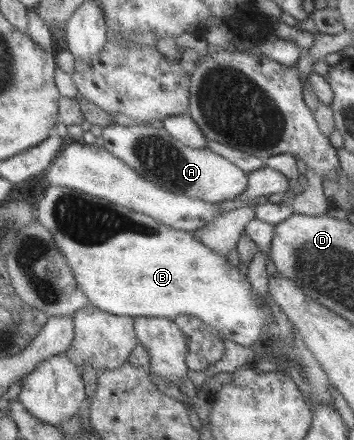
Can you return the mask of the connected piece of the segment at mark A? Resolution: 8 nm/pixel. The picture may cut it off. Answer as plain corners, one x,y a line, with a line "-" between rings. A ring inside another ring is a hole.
135,122
127,126
109,123
102,127
101,138
107,152
132,168
141,178
173,194
219,204
233,200
247,184
247,173
232,162
206,147
191,148
175,140
163,127
156,128
147,122

